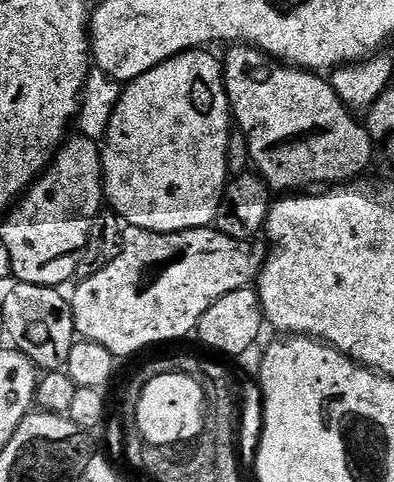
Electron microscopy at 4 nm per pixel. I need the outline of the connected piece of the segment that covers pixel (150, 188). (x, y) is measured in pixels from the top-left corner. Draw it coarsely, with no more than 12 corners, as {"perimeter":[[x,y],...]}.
{"perimeter":[[189,50],[122,87],[101,142],[127,226],[211,226],[233,115]]}

